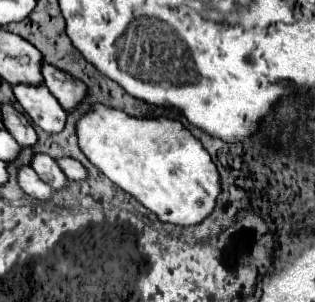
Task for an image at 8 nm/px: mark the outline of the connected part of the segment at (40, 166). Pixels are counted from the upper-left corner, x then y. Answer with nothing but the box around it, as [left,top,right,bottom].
[32,154,68,190]

